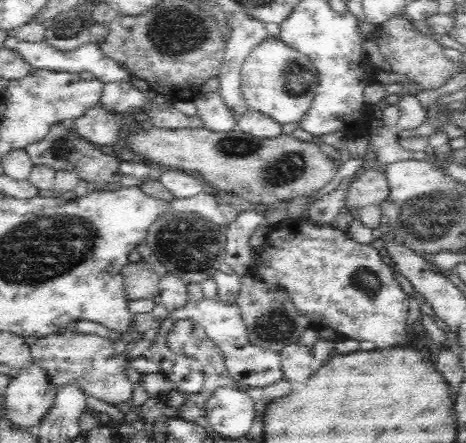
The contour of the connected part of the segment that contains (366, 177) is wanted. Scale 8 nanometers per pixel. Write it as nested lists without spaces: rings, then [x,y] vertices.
[[[374,167],[362,170],[347,194],[348,208],[364,208],[368,205],[380,205],[388,200],[390,185],[386,173]]]

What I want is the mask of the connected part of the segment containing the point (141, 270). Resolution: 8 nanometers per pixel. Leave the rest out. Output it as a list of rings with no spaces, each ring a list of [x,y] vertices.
[[[129,263],[122,270],[125,294],[128,301],[149,300],[160,295],[161,277],[150,264]]]

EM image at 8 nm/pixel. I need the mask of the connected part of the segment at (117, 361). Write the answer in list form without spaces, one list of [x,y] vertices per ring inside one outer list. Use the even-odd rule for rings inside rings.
[[[98,334],[53,335],[52,337],[36,339],[29,351],[33,362],[40,365],[56,387],[72,383],[80,385],[86,396],[92,396],[112,406],[117,406],[132,398],[132,387],[124,372],[132,360],[127,352],[112,357],[114,341],[101,338]]]

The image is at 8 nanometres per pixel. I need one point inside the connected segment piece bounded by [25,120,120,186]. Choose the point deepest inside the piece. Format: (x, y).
(62, 148)

